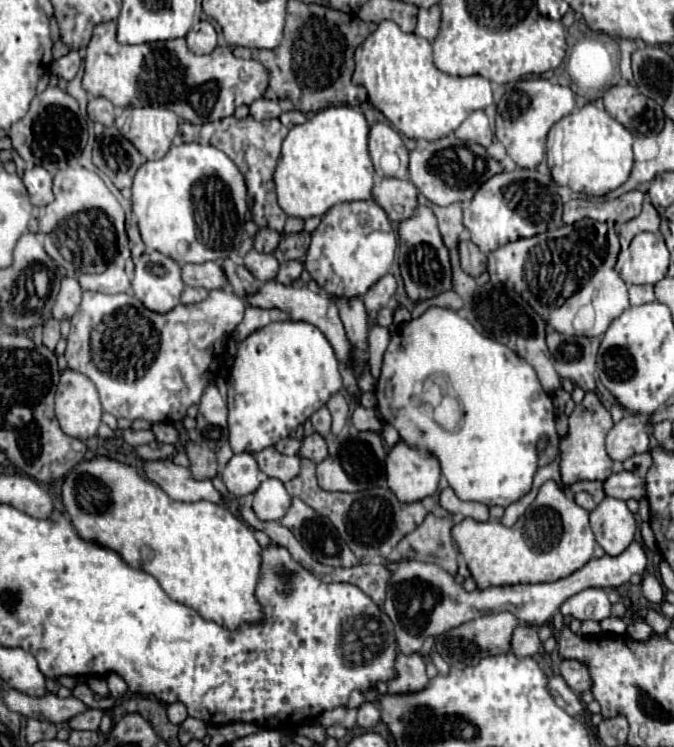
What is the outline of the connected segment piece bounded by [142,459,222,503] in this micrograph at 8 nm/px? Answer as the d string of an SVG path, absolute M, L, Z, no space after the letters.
M170 459L162 461L144 461L144 473L146 477L162 487L168 497L178 501L212 501L222 503L220 493L214 489L212 481L194 481L190 477L188 467L178 467Z

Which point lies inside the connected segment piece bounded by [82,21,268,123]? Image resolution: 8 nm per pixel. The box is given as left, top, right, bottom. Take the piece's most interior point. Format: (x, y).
(200, 88)

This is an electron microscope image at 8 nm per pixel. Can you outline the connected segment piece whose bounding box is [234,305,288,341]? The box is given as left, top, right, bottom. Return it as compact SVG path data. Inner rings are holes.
M248 305L242 323L234 331L234 339L242 341L250 333L254 333L256 329L260 329L260 327L272 323L272 321L284 321L284 319L288 319L288 313L284 313L280 309L258 309L258 307Z

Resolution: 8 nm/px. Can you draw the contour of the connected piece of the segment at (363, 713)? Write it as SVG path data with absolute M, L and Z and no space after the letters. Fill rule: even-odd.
M362 703L358 707L358 725L364 729L374 727L380 721L380 711L376 703Z

